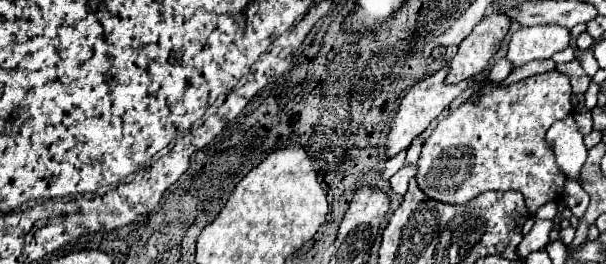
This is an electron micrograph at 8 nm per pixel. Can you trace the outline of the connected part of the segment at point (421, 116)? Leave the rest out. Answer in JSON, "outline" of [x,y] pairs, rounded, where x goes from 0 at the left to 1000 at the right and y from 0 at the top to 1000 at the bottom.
{"outline":[[[746,212],[739,220],[738,235],[734,235],[734,250],[731,250],[728,265],[721,265],[721,273],[711,280],[708,295],[688,311],[688,318],[672,348],[672,364],[665,371],[658,424],[652,432],[652,455],[645,462],[645,500],[642,500],[642,523],[639,523],[639,545],[635,545],[642,591],[652,591],[655,576],[675,561],[678,530],[682,530],[688,508],[695,508],[695,500],[698,500],[754,364],[761,364],[771,333],[777,333],[777,326],[784,326],[784,318],[790,318],[790,333],[797,333],[797,326],[804,318],[804,303],[794,303],[794,311],[764,303],[764,311],[757,311],[757,318],[734,318],[734,295],[738,295],[738,280],[741,280],[741,227],[744,216]]]}

